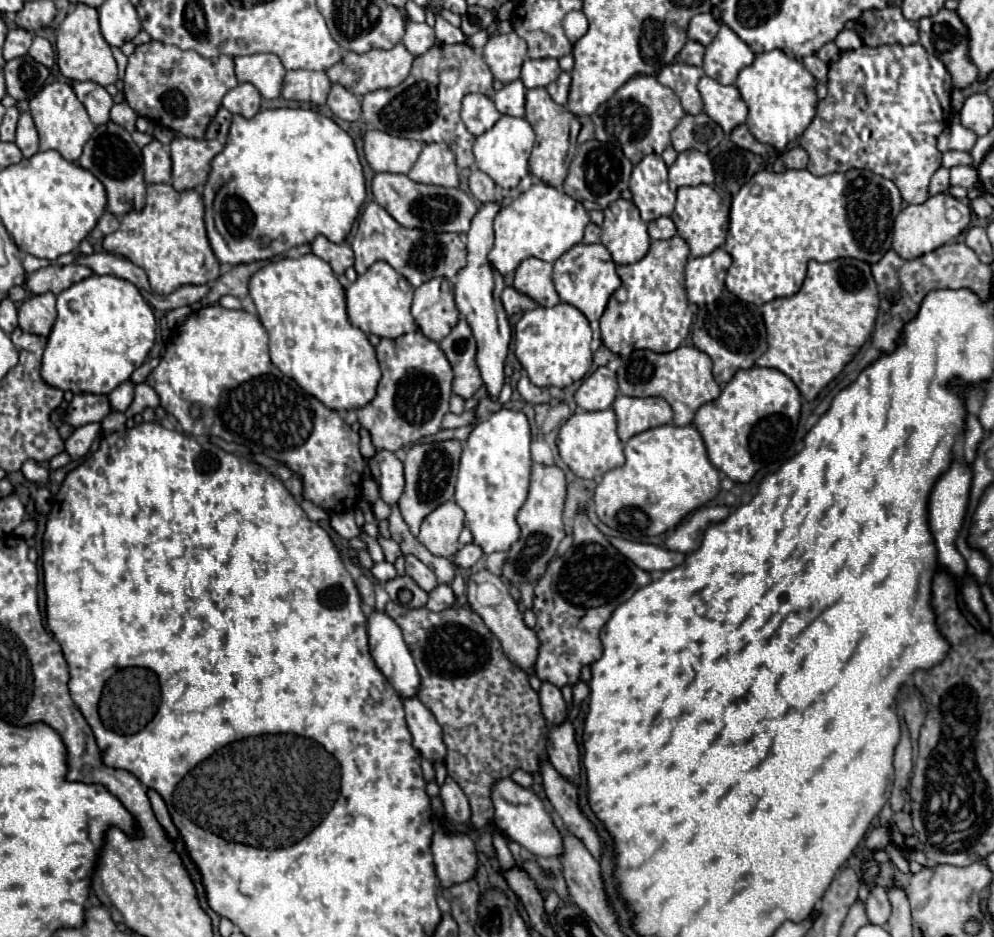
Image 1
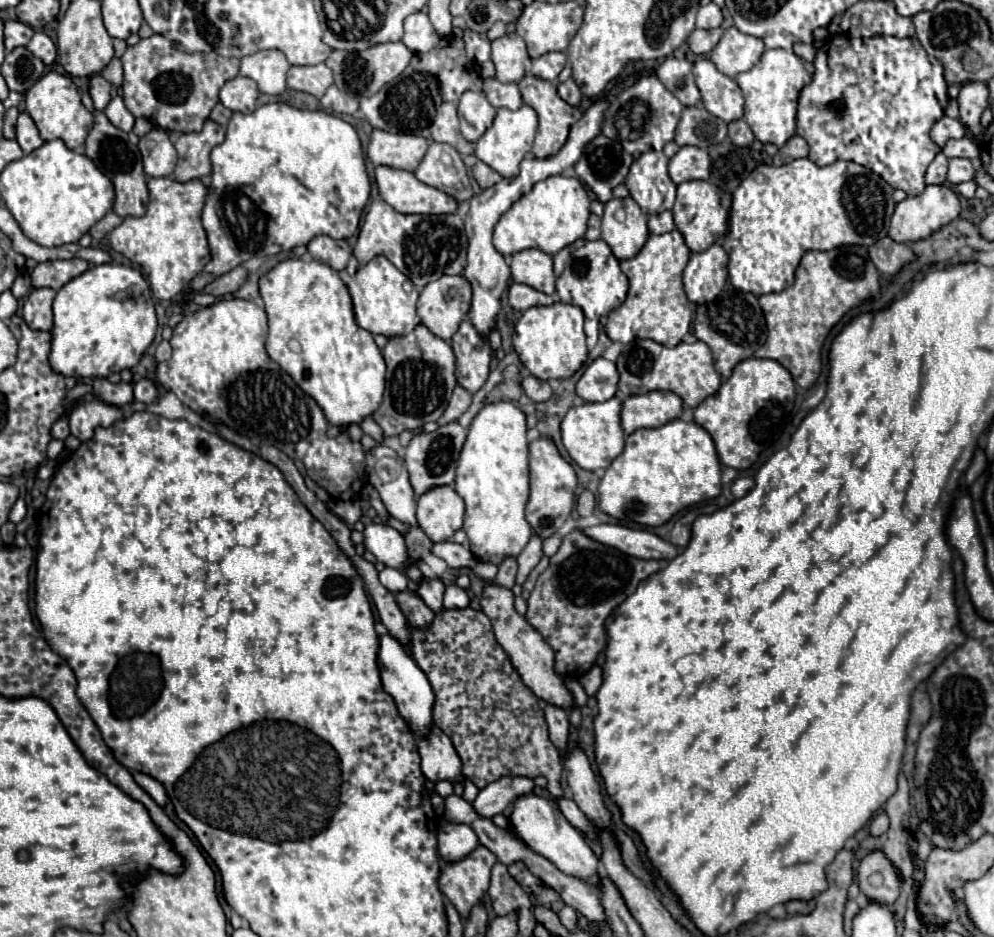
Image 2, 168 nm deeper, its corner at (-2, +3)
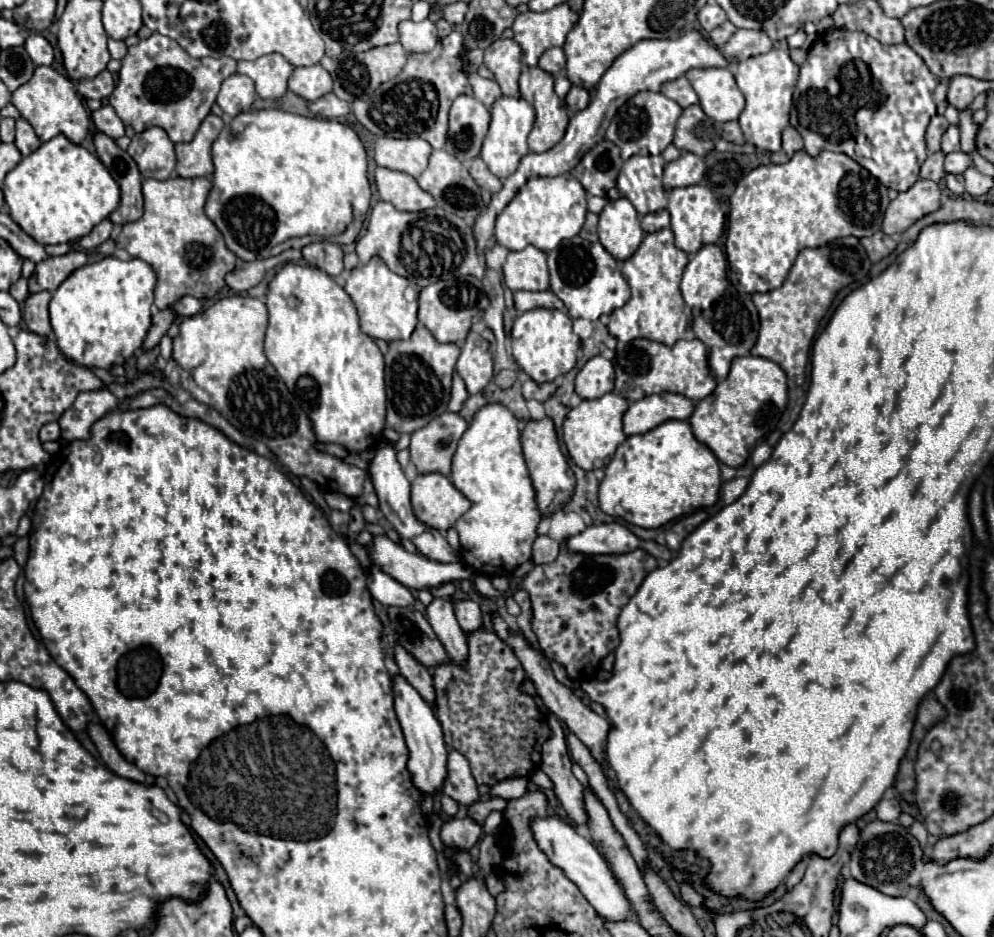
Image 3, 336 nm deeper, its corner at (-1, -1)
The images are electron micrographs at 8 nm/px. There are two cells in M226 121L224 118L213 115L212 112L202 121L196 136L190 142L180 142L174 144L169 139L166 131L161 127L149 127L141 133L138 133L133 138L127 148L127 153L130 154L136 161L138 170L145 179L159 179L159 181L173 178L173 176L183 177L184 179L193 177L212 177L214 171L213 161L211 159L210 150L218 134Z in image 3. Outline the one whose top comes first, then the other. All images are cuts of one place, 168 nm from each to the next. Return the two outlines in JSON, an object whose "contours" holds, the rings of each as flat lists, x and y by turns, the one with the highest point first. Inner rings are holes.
{"contours":[[[212,112,202,121,196,136,190,142,175,144,177,155,175,176,184,179,193,177,212,177,214,171,210,150,226,121]],[[149,127,133,138,127,148,145,179,173,178,177,155,175,144,161,127]]]}

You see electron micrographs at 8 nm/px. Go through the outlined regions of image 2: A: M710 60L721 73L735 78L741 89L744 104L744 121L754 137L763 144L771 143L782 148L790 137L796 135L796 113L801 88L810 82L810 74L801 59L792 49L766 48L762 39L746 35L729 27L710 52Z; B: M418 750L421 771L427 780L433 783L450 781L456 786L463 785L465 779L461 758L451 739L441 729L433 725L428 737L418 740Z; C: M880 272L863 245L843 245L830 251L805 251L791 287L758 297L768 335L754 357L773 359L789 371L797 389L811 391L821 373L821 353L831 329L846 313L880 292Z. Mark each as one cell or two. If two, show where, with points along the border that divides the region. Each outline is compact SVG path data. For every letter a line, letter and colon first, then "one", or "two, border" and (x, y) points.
A: two, border (766, 48), (757, 62), (733, 77)
B: one
C: one

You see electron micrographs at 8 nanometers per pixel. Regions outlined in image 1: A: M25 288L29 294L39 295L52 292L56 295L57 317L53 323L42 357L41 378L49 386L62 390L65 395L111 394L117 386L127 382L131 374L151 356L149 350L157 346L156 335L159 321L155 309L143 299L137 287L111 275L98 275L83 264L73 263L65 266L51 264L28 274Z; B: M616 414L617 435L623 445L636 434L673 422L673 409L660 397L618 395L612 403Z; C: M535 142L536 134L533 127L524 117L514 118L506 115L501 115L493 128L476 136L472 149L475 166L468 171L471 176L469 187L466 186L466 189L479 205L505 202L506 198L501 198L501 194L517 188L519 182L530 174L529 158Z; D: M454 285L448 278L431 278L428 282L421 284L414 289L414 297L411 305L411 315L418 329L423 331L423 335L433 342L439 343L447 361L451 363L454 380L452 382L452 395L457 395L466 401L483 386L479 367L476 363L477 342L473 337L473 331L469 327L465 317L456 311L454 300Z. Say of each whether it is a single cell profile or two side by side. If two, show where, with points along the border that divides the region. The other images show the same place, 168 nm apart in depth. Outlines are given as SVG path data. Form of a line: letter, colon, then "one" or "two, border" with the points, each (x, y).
A: two, border (94, 273), (80, 281), (76, 281), (56, 295)
B: one
C: two, border (475, 166), (484, 171), (505, 190)
D: two, border (461, 316), (450, 332), (438, 342)

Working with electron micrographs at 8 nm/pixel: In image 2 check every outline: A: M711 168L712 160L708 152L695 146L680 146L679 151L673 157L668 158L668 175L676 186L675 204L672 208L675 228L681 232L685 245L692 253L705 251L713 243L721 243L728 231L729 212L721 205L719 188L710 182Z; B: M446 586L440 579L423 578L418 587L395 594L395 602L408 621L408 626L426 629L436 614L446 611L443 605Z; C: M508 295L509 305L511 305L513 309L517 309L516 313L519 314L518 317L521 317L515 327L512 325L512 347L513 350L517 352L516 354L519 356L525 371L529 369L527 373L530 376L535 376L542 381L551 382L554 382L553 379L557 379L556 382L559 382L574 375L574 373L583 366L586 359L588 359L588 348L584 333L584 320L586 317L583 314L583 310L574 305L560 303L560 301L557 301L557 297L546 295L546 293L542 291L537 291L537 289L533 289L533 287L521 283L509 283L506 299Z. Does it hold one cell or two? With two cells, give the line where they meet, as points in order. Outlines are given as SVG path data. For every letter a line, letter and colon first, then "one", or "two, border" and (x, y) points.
A: two, border (709, 180), (686, 180), (675, 185)
B: two, border (414, 590), (423, 602), (436, 613)
C: two, border (557, 301), (553, 304), (531, 306), (518, 313)

